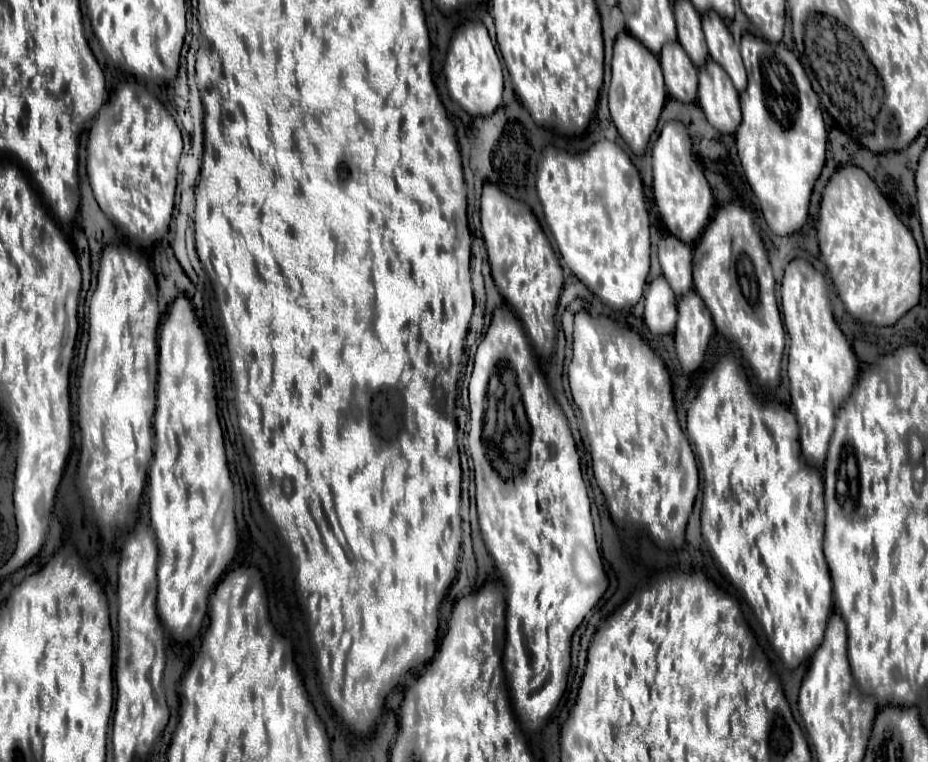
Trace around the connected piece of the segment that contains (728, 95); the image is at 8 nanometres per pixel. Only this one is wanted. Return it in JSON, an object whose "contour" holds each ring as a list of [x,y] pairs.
{"contour":[[[713,59],[699,67],[697,103],[705,111],[709,123],[721,133],[735,133],[741,123],[739,93],[729,75]]]}

